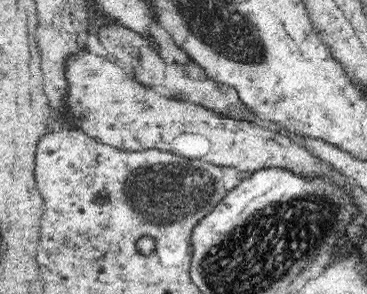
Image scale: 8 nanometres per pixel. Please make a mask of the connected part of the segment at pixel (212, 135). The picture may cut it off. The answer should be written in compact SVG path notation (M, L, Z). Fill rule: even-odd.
M88 53L75 56L75 59L70 62L68 71L70 96L67 110L75 127L102 144L132 151L164 150L237 172L253 173L262 168L283 166L304 174L331 176L338 185L348 186L340 173L314 158L282 132L272 131L258 122L222 118L213 110L190 101L159 96L105 57Z

